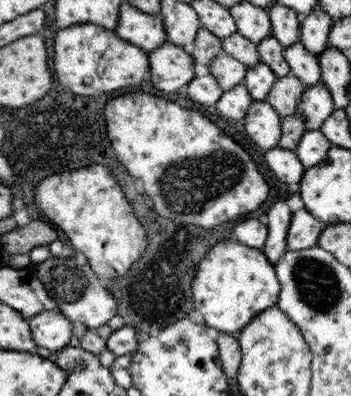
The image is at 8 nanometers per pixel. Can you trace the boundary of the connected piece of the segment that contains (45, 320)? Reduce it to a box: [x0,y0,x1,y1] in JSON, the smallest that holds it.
[27,309,72,352]

